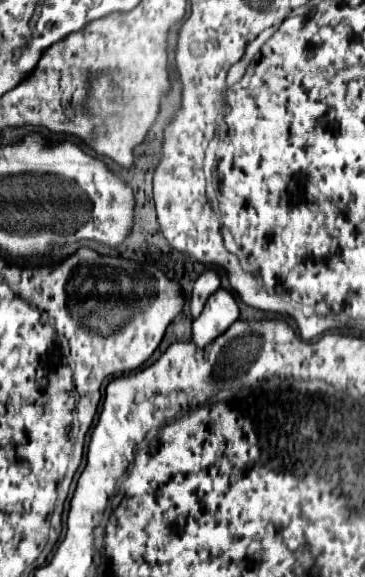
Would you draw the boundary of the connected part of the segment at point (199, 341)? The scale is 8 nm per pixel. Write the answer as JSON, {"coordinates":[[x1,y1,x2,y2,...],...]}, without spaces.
{"coordinates":[[219,288,215,296,207,300,201,316,193,322,193,344,197,348,209,346,235,320,239,320,239,306,231,292]]}

